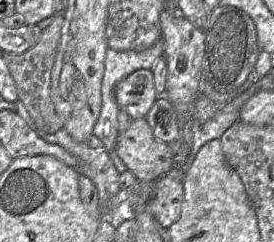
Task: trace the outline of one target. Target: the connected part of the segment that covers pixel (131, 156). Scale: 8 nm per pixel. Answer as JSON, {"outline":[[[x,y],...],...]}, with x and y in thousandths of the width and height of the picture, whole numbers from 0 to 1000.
{"outline":[[[533,488],[482,496],[453,550],[431,545],[416,620],[504,752],[566,752],[635,690],[635,603],[573,579]]]}

